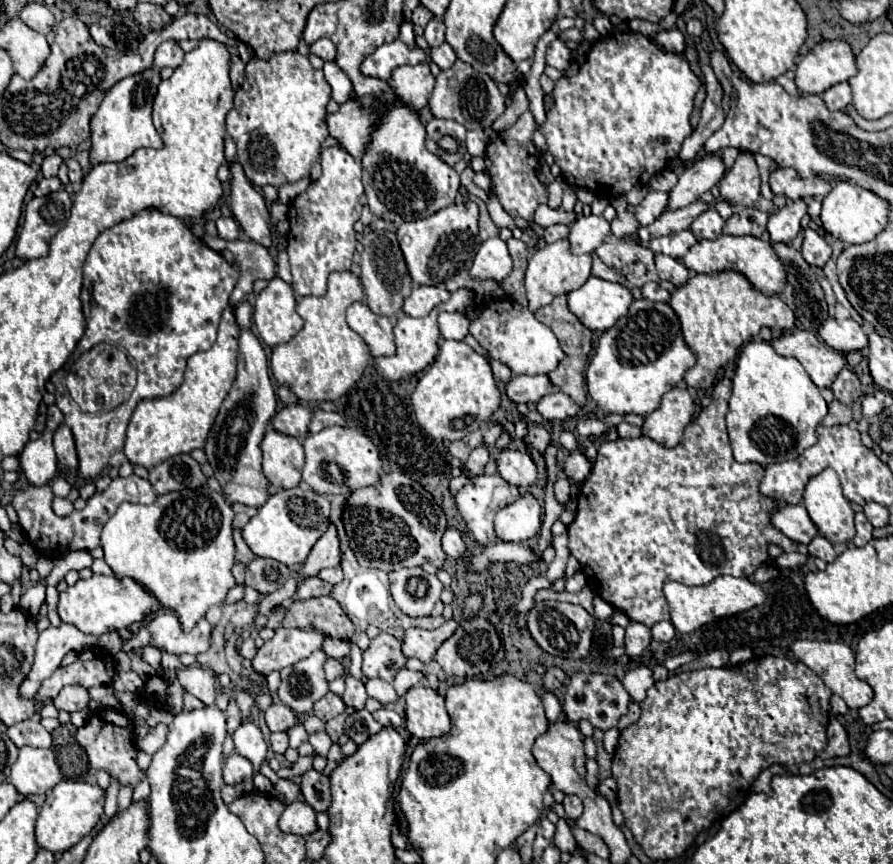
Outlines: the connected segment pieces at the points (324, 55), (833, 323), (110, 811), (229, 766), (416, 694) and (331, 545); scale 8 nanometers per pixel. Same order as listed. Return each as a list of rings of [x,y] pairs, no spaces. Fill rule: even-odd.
[[[320,38],[320,40],[316,40],[316,42],[310,46],[310,52],[316,54],[316,56],[320,56],[320,58],[326,62],[326,60],[334,60],[334,56],[336,56],[336,46],[334,46],[334,42],[328,40],[328,38]]]
[[[827,318],[826,322],[818,330],[820,338],[834,350],[838,352],[852,352],[852,350],[862,350],[868,344],[866,334],[862,332],[860,324],[854,322],[852,318],[846,320],[834,320]]]
[[[112,776],[110,778],[110,786],[108,786],[108,790],[106,790],[106,804],[104,804],[104,818],[102,818],[102,822],[94,828],[94,832],[98,832],[116,812],[118,812],[118,778],[116,776]]]
[[[232,754],[224,760],[224,782],[226,784],[238,784],[244,780],[250,780],[254,776],[254,766],[248,758],[240,754]]]
[[[414,686],[406,692],[406,730],[420,738],[420,740],[428,740],[428,738],[438,738],[450,732],[450,718],[444,710],[444,698],[438,696],[436,690],[428,688],[428,686]]]
[[[330,524],[326,534],[314,544],[314,550],[308,554],[306,562],[300,566],[300,578],[316,576],[322,568],[336,568],[342,562],[340,538],[336,526]]]

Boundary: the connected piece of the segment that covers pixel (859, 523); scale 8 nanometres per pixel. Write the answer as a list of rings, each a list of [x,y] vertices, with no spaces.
[[[862,512],[856,514],[856,536],[852,540],[854,546],[864,546],[872,540],[872,524],[866,520]]]

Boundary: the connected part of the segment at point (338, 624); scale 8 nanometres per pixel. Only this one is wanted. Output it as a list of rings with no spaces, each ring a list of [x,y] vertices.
[[[318,596],[302,602],[292,602],[286,610],[286,618],[282,624],[290,628],[314,626],[326,636],[340,640],[350,640],[354,636],[354,624],[332,596]]]

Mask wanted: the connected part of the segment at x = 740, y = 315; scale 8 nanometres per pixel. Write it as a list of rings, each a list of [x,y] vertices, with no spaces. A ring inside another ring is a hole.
[[[724,270],[716,274],[694,274],[684,286],[676,288],[670,298],[670,306],[680,318],[682,334],[686,344],[696,354],[696,364],[686,372],[684,380],[690,388],[712,388],[716,372],[734,360],[740,352],[740,346],[758,336],[762,326],[768,326],[778,332],[794,328],[794,312],[774,294],[766,296],[756,290],[750,280],[736,272]]]

